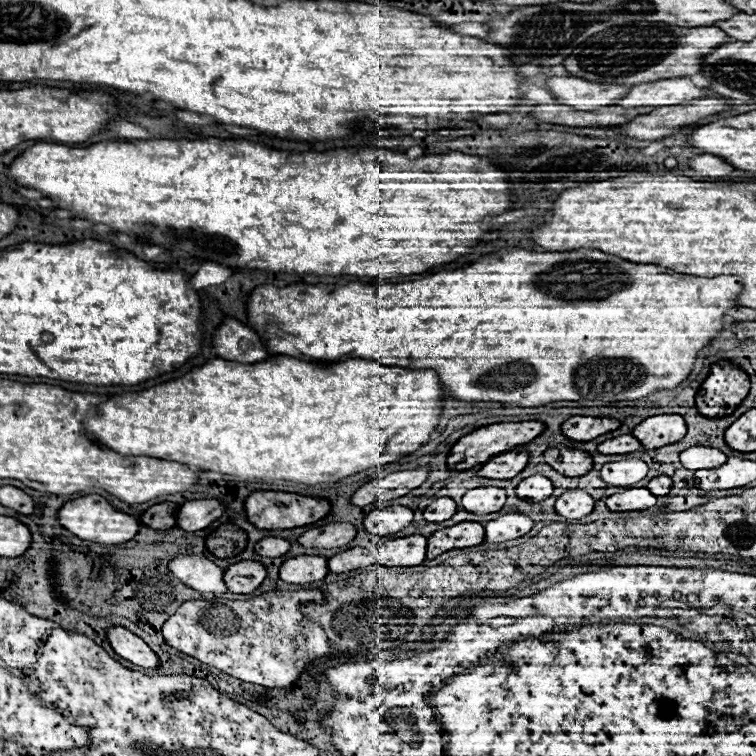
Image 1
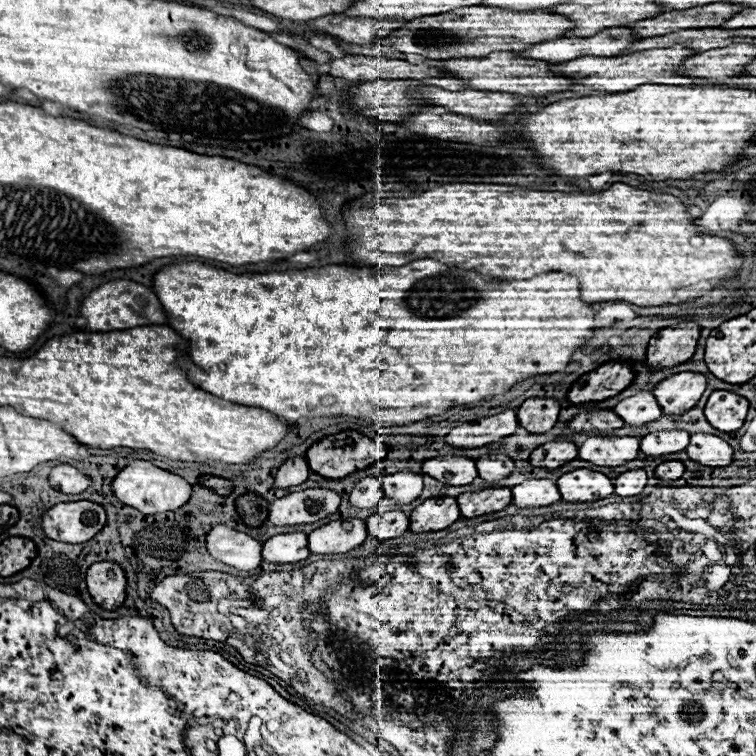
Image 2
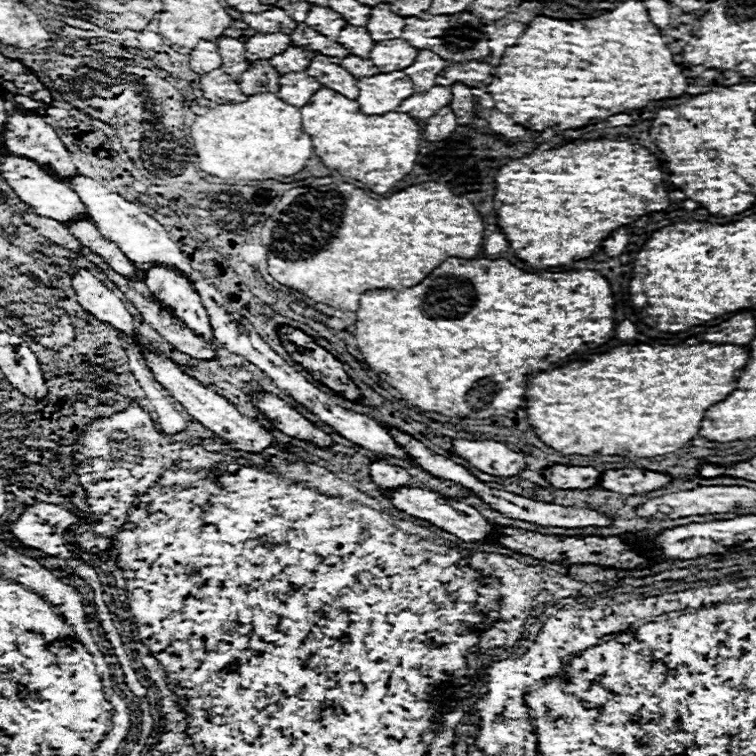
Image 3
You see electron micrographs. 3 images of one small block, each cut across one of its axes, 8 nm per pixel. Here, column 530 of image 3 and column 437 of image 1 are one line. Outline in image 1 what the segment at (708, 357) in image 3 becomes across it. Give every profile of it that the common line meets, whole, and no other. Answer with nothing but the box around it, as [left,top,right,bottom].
[84,356,444,486]

